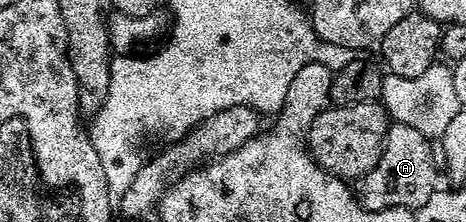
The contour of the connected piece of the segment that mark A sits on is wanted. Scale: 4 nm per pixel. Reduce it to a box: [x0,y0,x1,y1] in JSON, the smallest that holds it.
[364,123,440,206]

